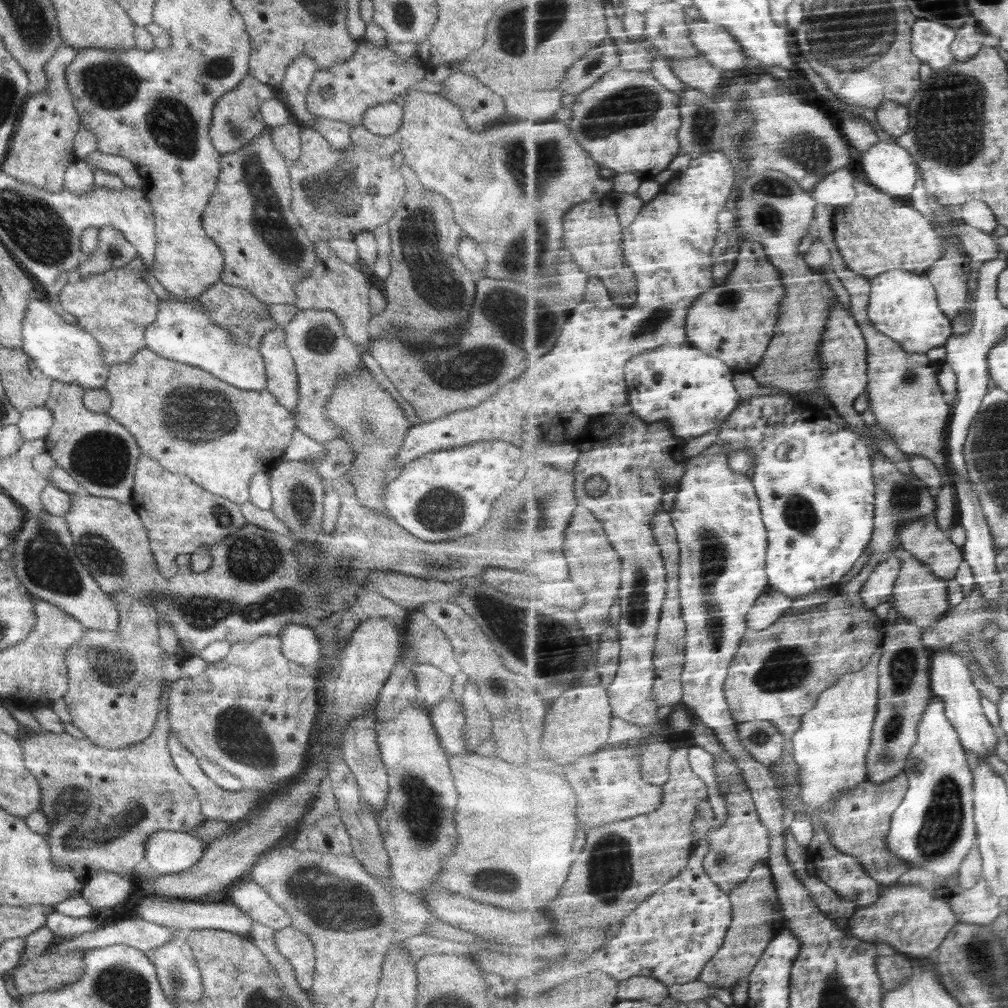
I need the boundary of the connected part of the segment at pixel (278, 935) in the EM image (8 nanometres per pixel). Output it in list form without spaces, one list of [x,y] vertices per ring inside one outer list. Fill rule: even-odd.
[[[287,926],[274,934],[278,952],[288,959],[302,990],[312,988],[314,983],[315,948],[312,939],[300,929]]]

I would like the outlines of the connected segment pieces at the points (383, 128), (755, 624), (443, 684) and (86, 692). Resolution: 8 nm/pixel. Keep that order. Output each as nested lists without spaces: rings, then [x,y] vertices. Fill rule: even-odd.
[[[392,101],[368,108],[364,112],[362,125],[376,135],[388,137],[400,128],[402,119],[403,105]]]
[[[770,587],[760,596],[760,600],[756,601],[752,612],[748,614],[749,629],[767,630],[792,608],[794,598],[775,590]]]
[[[418,664],[412,669],[421,693],[420,701],[427,710],[436,706],[442,698],[450,696],[453,678],[448,673],[432,664]]]
[[[126,592],[111,595],[119,612],[119,626],[116,631],[86,629],[83,640],[66,652],[68,667],[68,693],[63,700],[68,709],[70,721],[90,740],[92,744],[106,749],[116,749],[142,742],[150,736],[156,715],[160,710],[160,687],[163,680],[173,683],[177,678],[196,676],[205,670],[207,663],[199,656],[194,659],[178,658],[163,653],[159,647],[159,632],[156,608],[150,602],[132,598]]]

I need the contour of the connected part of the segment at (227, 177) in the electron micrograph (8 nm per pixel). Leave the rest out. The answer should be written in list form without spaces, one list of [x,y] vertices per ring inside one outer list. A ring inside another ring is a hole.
[[[268,129],[260,137],[237,152],[221,154],[221,172],[216,190],[202,214],[202,226],[206,234],[220,247],[224,257],[221,282],[245,288],[267,305],[295,303],[295,285],[302,278],[312,275],[316,266],[314,242],[304,232],[304,227],[291,210],[291,177],[288,162],[275,150],[272,131]]]

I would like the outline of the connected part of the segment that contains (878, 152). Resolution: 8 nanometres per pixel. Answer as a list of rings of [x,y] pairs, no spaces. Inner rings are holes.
[[[880,142],[863,152],[859,168],[873,185],[884,192],[908,200],[920,180],[915,157],[900,144]]]

